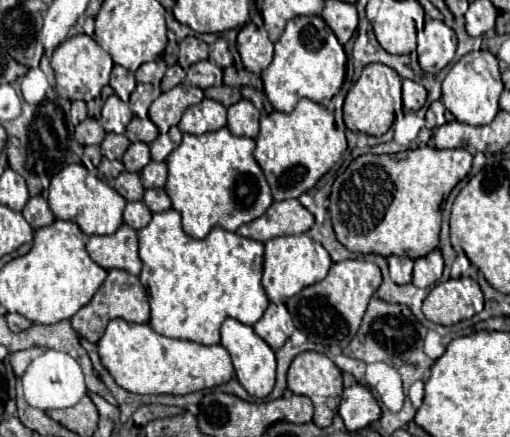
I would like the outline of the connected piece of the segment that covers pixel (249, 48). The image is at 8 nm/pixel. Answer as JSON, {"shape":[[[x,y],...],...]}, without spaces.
{"shape":[[[248,22],[238,32],[238,52],[242,56],[244,66],[250,72],[260,74],[272,62],[274,46],[264,28],[256,26],[254,22]]]}

